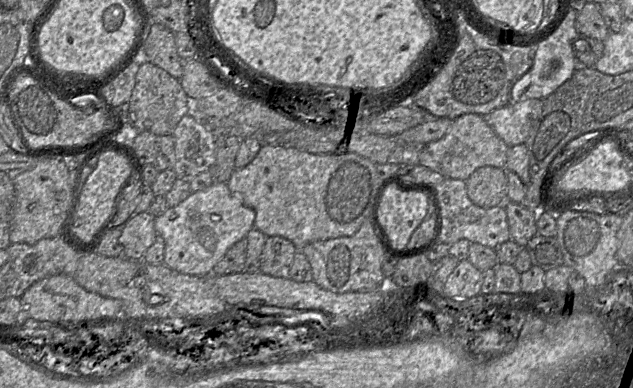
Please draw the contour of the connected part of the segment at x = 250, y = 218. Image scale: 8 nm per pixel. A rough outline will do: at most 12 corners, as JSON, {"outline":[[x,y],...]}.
{"outline":[[227,182],[155,217],[163,263],[210,276],[256,212]]}

